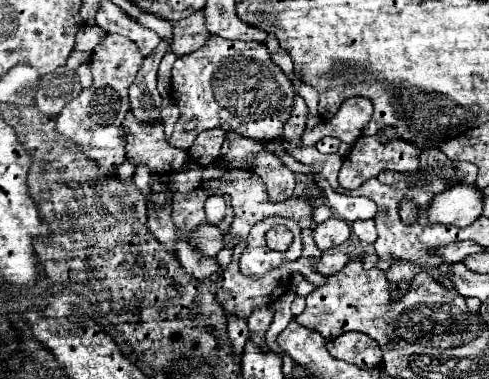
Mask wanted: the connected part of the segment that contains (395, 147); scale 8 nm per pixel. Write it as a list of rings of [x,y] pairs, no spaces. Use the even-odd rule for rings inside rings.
[[[386,126],[382,128],[382,132],[374,134],[374,136],[360,136],[348,150],[348,154],[344,156],[344,164],[340,168],[340,176],[338,176],[338,182],[342,188],[346,190],[354,190],[354,188],[360,188],[366,180],[370,178],[376,178],[382,170],[392,170],[392,172],[402,172],[402,174],[410,174],[410,176],[418,176],[422,174],[420,170],[420,148],[414,146],[412,142],[406,142],[406,140],[400,140],[396,136],[396,130],[392,126]],[[386,136],[388,142],[382,144],[380,138]]]

